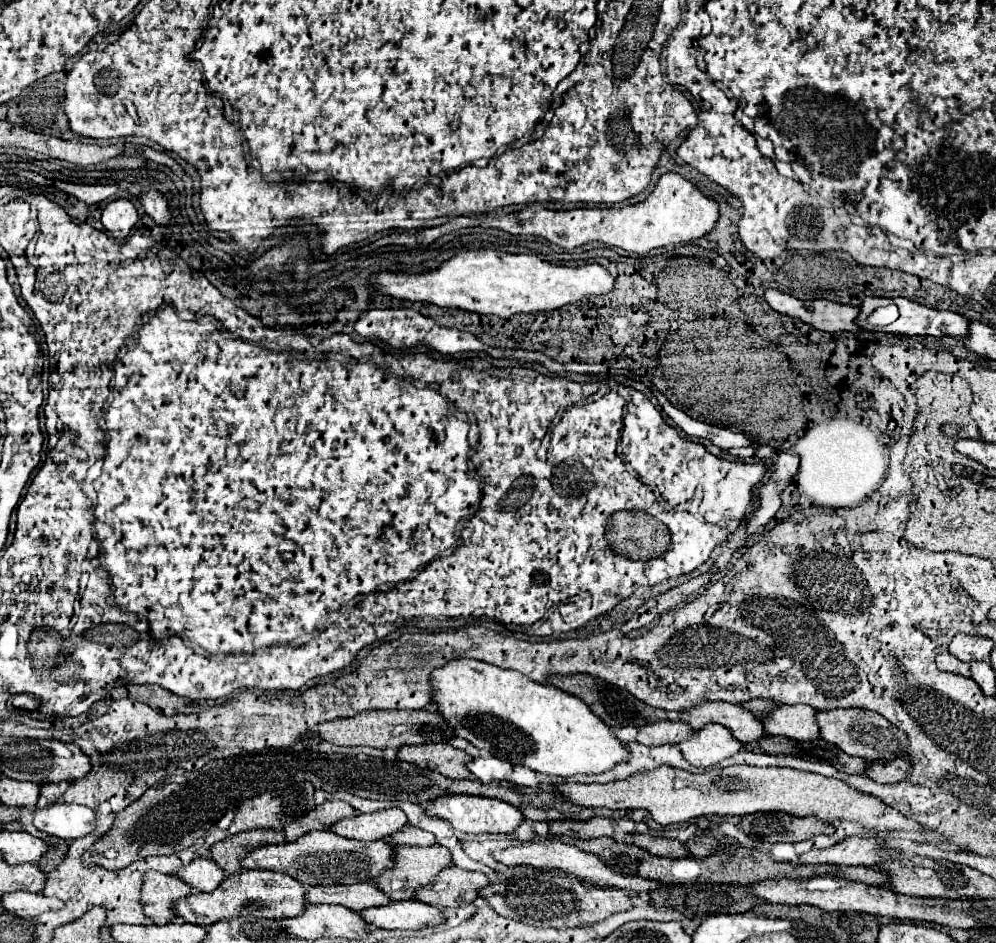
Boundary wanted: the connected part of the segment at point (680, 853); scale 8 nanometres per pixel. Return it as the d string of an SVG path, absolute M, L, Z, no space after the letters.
M634 835L634 845L646 849L652 855L660 857L686 857L688 851L680 841L664 839L664 837L650 837L650 835Z

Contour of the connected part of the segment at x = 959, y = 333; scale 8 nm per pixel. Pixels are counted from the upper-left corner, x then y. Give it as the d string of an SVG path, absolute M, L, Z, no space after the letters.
M866 297L860 307L862 315L858 317L858 323L864 325L866 317L872 315L874 309L890 303L894 303L900 309L900 317L892 325L886 325L886 333L908 335L908 337L932 335L932 337L956 337L956 339L962 339L968 335L970 321L964 315L958 315L954 311L930 309L920 303L908 301L904 297L898 297L898 299Z

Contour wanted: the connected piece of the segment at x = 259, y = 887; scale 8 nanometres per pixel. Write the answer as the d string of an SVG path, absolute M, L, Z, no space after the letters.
M254 869L254 871L240 871L234 875L226 875L224 881L218 885L218 889L210 893L192 891L186 895L186 899L178 899L174 903L174 915L184 919L186 923L210 927L210 923L216 923L218 919L228 917L242 917L242 915L254 915L254 917L266 917L266 919L284 919L294 917L304 911L306 899L304 899L304 887L284 873Z

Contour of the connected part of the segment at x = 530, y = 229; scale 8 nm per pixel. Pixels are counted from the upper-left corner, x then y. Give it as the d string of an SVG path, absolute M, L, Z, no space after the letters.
M666 173L660 177L656 189L648 195L646 201L622 207L622 209L572 209L572 211L550 211L544 207L526 207L520 213L504 213L496 217L486 217L488 227L502 229L512 235L536 235L544 237L558 247L574 249L588 241L608 243L618 249L634 251L646 255L652 249L692 243L694 239L710 233L720 217L718 201L706 197L696 185L684 179L678 173Z

